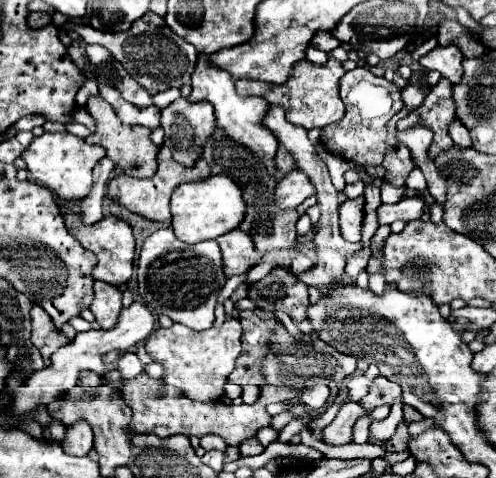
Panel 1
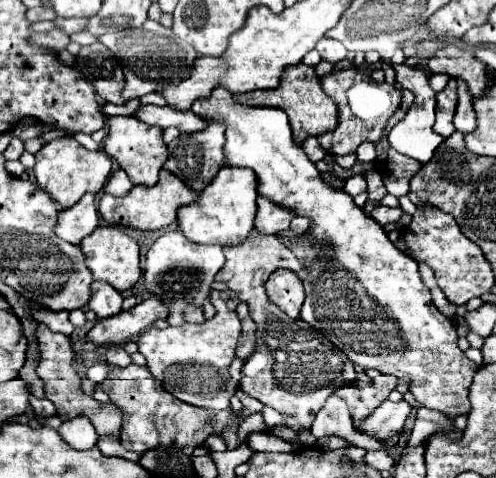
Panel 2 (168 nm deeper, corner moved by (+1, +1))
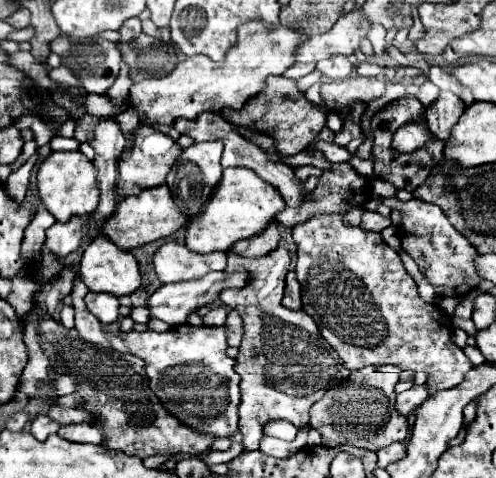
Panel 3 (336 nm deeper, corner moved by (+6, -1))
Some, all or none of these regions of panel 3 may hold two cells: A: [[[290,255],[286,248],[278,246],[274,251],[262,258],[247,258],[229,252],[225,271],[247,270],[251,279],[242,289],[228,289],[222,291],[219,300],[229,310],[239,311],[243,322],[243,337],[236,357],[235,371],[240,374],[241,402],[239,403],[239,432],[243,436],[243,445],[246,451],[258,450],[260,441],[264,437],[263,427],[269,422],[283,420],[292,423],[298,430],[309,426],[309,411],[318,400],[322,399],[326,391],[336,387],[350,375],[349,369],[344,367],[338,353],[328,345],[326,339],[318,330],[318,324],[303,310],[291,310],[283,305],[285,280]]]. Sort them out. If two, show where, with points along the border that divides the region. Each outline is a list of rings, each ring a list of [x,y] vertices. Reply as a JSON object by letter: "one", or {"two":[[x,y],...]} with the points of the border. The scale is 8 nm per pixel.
{"A":"one"}

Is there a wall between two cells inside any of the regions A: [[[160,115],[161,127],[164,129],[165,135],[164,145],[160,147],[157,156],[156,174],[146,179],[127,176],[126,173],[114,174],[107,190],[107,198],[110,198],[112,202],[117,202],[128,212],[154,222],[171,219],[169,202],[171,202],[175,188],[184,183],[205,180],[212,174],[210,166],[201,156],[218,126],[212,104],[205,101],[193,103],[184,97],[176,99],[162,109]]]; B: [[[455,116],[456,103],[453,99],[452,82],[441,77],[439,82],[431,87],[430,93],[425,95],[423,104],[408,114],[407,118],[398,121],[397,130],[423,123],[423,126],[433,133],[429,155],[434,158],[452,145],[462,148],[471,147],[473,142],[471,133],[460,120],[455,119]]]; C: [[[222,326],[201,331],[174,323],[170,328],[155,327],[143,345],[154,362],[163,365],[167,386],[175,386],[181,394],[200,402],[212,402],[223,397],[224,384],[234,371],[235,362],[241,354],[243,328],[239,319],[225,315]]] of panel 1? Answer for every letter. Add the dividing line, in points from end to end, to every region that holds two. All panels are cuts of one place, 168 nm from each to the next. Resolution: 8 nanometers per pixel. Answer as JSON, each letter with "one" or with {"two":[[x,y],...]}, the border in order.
{"A":{"two":[[164,145],[170,150],[171,159],[184,166],[192,166],[200,156]]},"B":{"two":[[455,119],[448,126],[448,132],[454,144]]},"C":"one"}

